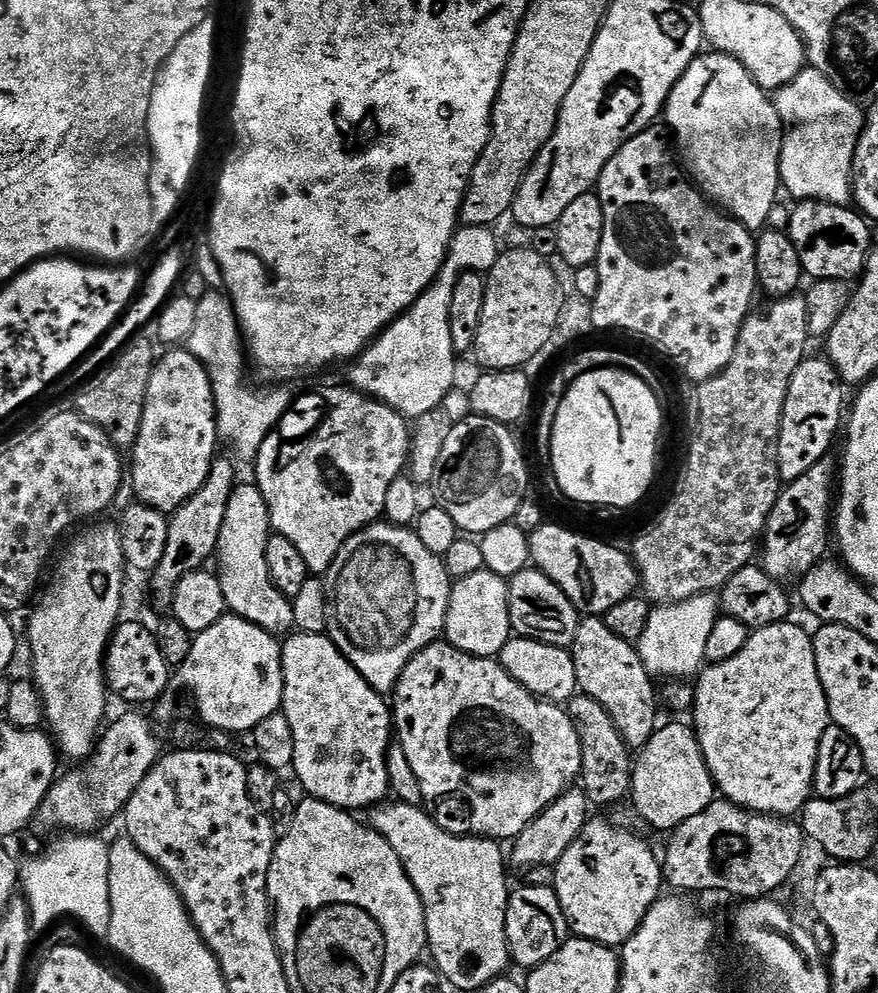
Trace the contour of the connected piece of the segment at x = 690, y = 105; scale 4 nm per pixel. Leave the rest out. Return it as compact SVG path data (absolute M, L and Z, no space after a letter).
M705 51L697 56L694 62L690 62L686 74L682 74L680 81L674 86L674 90L668 96L668 103L664 106L662 116L663 119L668 119L668 124L672 127L673 133L671 132L671 135L674 137L675 147L676 144L680 147L681 157L679 156L679 159L682 161L683 171L690 177L691 183L699 188L713 205L719 206L727 215L731 216L733 220L737 220L739 224L744 225L745 228L749 230L763 229L766 225L770 208L778 202L779 196L776 195L781 195L782 192L780 151L784 145L784 124L780 120L773 97L765 89L760 88L758 82L754 82L754 78L746 70L746 66L742 66L742 62L738 62L733 56L727 56L725 52Z

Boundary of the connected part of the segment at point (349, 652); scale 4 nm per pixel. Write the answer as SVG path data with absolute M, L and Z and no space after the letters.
M377 522L363 528L338 550L322 579L328 607L326 635L374 691L391 693L410 657L441 639L454 581L443 559L426 550L411 527Z

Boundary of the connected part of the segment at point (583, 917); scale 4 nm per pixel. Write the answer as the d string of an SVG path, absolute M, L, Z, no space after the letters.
M589 819L574 842L554 865L556 882L554 889L561 903L565 918L573 937L582 940L593 940L609 946L623 946L628 939L642 926L650 906L662 895L662 860L652 853L652 848L640 836L627 832L624 828L615 828L608 820Z

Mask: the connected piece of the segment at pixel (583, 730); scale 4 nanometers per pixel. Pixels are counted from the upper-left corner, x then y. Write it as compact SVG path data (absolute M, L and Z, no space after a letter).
M577 694L567 701L566 711L570 722L574 722L574 730L578 730L582 770L579 783L588 798L589 805L616 804L629 795L632 786L632 770L634 756L627 742L618 734L618 726L610 718L610 714L594 698Z

